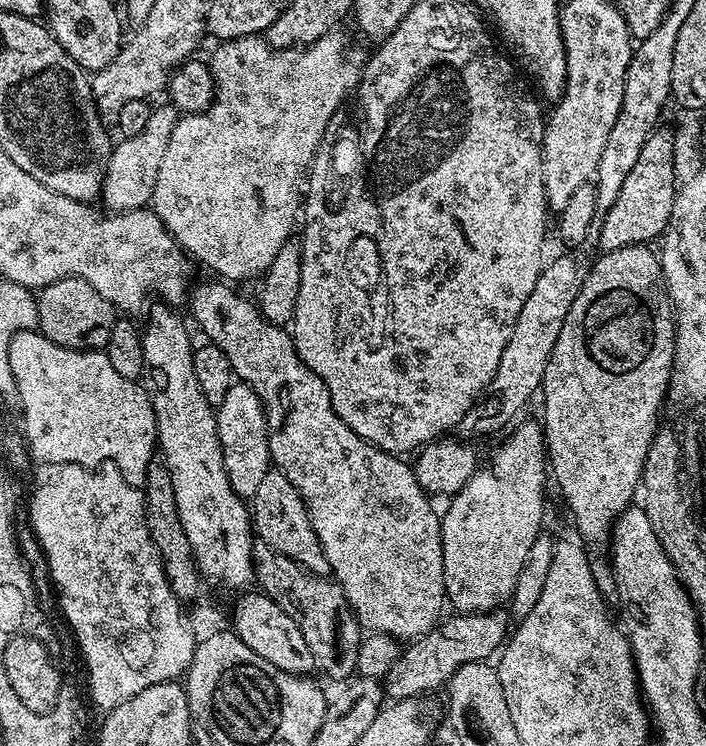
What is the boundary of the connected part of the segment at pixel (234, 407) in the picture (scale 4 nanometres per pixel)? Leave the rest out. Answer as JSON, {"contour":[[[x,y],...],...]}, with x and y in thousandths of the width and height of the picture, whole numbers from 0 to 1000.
{"contour":[[[344,512],[330,513],[305,548],[306,580],[314,598],[314,619],[320,625],[320,641],[340,665],[354,668],[365,657],[371,641],[382,630],[385,610],[380,602],[380,567],[374,559],[374,542],[365,528]]]}

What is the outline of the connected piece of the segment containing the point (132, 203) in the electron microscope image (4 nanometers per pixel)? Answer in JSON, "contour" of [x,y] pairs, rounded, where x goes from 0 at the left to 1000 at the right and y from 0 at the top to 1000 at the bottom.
{"contour":[[[242,138],[217,143],[212,164],[197,180],[177,182],[160,197],[153,221],[147,229],[144,248],[144,269],[154,286],[183,284],[197,279],[208,279],[215,272],[218,244],[224,244],[224,228],[229,223],[229,212],[235,206],[235,196],[241,190],[244,170],[248,169],[252,151]]]}

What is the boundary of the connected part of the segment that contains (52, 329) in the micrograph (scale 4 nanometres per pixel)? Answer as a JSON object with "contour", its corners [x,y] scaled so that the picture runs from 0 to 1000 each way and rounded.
{"contour":[[[109,370],[71,378],[71,383],[55,387],[51,397],[54,442],[82,464],[118,472],[152,468],[156,442],[161,442],[166,428],[167,414],[150,405],[150,399],[144,399],[144,394],[139,394],[127,378]]]}

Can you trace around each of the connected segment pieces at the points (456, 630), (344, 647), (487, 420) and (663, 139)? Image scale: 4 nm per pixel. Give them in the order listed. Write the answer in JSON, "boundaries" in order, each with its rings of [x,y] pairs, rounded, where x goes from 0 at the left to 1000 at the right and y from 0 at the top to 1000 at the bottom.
{"boundaries":[[[[703,820],[640,823],[636,831],[625,830],[602,853],[582,859],[568,873],[564,887],[552,893],[550,905],[542,913],[548,937],[559,941],[582,933],[613,929],[615,922],[627,924],[635,910],[650,895],[660,893],[660,887],[677,887],[701,881],[722,847],[721,832],[707,831],[705,827]]],[[[373,727],[358,728],[357,753],[367,792],[384,804],[391,804],[394,812],[399,812],[399,818],[405,818],[411,828],[422,834],[422,845],[428,845],[433,854],[449,897],[458,901],[459,895],[462,905],[472,906],[480,914],[492,913],[504,893],[504,871],[513,857],[513,838],[504,830],[504,822],[493,814],[493,804],[480,783],[463,771],[439,767],[428,757],[418,756],[405,748],[405,743],[388,739]]],[[[793,343],[783,354],[782,350],[772,353],[759,387],[754,390],[751,399],[745,399],[739,421],[734,421],[734,432],[722,448],[722,458],[717,458],[717,469],[711,469],[711,485],[705,485],[695,520],[663,551],[660,560],[654,560],[649,575],[653,586],[697,584],[708,578],[712,580],[732,562],[729,558],[746,544],[748,535],[758,525],[761,529],[766,524],[773,485],[779,485],[779,475],[785,469],[785,458],[790,458],[796,432],[802,421],[807,421],[807,410],[824,389],[834,361],[834,350],[820,349],[816,343]]],[[[931,174],[909,196],[909,206],[904,206],[898,228],[887,233],[887,244],[881,247],[873,272],[854,286],[847,316],[850,311],[851,334],[857,339],[892,331],[895,327],[916,328],[928,316],[935,319],[942,315],[960,256],[955,236],[955,193],[950,176]]]]}

